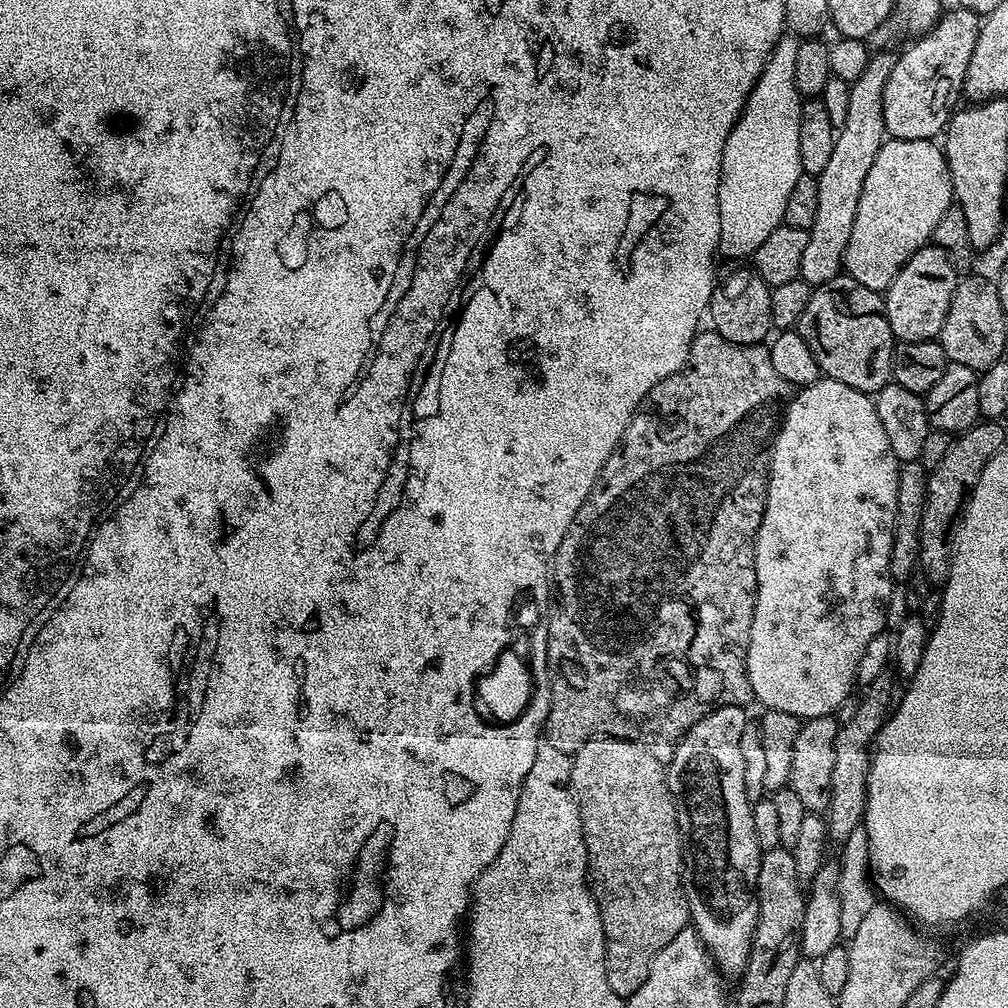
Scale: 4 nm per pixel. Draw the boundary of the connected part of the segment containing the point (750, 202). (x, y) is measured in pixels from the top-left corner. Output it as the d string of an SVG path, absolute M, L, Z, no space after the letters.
M791 34L781 36L770 55L762 74L756 80L748 101L740 115L740 120L730 130L722 154L720 167L720 189L718 190L718 210L720 211L719 255L751 257L753 252L774 234L774 230L784 224L786 201L794 182L802 175L800 155L798 154L798 126L800 125L800 106L802 97L794 82L794 65L798 63L798 46L801 41Z

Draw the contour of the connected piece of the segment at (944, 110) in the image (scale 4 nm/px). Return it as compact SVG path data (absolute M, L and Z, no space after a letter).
M953 8L953 12L945 11L936 26L925 35L913 39L909 43L912 45L897 55L894 70L890 70L890 82L886 82L884 95L884 131L893 140L932 140L939 137L945 131L953 111L952 100L961 99L970 54L974 54L974 42L978 42L982 20L969 8Z

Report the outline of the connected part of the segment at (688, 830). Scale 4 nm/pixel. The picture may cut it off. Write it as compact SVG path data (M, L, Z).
M722 706L715 708L710 714L706 714L690 730L684 733L679 744L676 746L676 753L671 760L667 761L666 771L668 774L668 789L672 792L672 800L676 804L676 817L680 827L680 838L684 845L684 893L688 899L688 915L691 927L695 928L700 936L700 941L708 947L708 953L712 955L717 968L725 977L739 977L748 964L748 955L752 949L754 930L758 922L758 898L756 897L756 883L758 882L758 870L760 869L760 858L762 849L758 838L754 834L754 818L752 817L753 801L749 800L746 794L746 770L742 762L742 730L750 727L750 720L744 713L741 706Z

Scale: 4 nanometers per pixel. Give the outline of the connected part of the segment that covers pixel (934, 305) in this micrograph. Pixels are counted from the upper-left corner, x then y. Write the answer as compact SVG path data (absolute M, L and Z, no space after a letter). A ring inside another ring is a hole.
M925 246L911 256L902 270L898 270L884 296L884 316L897 341L922 342L939 337L958 279L958 273L948 260L951 260L949 253L935 246Z

